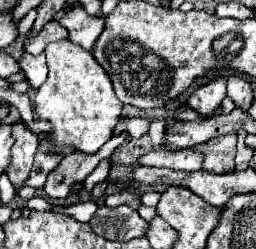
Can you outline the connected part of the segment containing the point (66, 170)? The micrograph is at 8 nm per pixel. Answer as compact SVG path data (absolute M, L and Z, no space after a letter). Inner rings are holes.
M123 132L119 136L112 137L94 156L86 156L86 154L78 154L78 152L66 154L64 160L48 174L48 178L44 182L46 196L54 198L54 200L68 198L72 184L82 182L98 166L98 162L112 155L128 136L127 132Z

